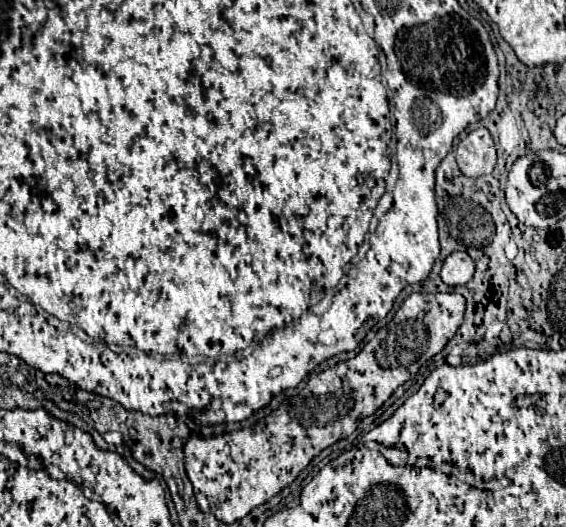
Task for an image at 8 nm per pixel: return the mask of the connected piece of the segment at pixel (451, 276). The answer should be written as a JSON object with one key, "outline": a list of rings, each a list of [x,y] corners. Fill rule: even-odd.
{"outline":[[[454,251],[444,259],[440,277],[446,285],[456,287],[456,285],[466,285],[474,275],[474,261],[468,253],[464,251]]]}

